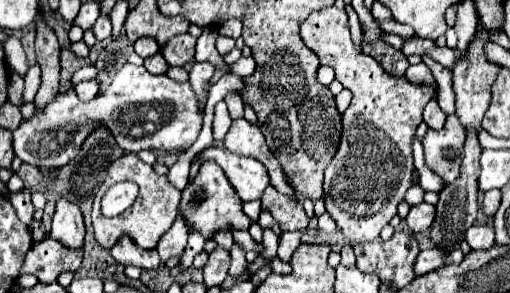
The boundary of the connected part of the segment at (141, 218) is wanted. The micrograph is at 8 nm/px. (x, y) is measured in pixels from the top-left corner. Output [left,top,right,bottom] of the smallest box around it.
[93,153,181,249]

